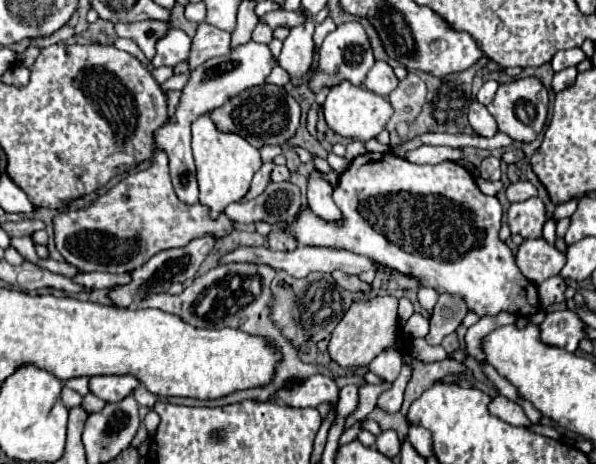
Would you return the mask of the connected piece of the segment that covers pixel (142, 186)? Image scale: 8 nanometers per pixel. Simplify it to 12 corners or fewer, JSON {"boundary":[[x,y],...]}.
{"boundary":[[164,156],[54,216],[80,272],[124,274],[226,214],[176,198]]}

